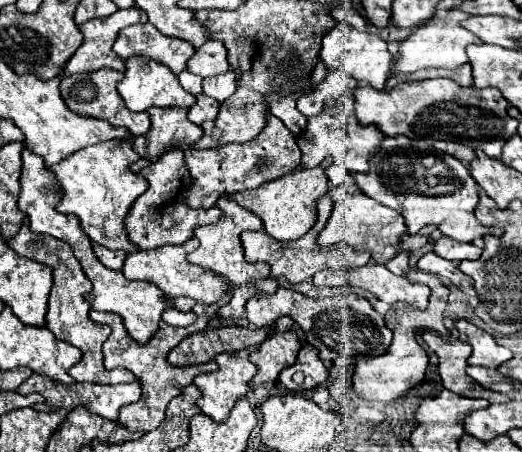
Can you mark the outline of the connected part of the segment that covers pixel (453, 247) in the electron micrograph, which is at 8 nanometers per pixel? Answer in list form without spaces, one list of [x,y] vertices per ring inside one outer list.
[[[449,237],[437,239],[437,241],[435,241],[435,247],[433,247],[433,251],[435,251],[437,255],[445,257],[445,259],[455,259],[455,261],[459,261],[459,259],[471,259],[471,253],[461,253],[461,255],[457,255],[457,249],[477,249],[477,255],[481,255],[481,249],[479,249],[479,247],[469,247],[469,245],[465,245],[465,243],[457,243],[457,241],[449,239]]]

